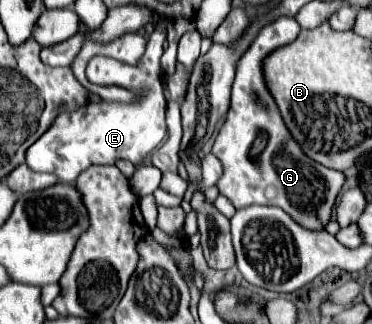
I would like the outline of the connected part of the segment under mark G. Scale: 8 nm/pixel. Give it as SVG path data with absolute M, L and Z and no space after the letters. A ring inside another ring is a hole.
M280 16L278 20L266 24L248 50L242 54L236 66L236 80L232 86L232 102L226 116L226 122L214 142L212 154L216 154L224 164L224 174L218 180L220 192L236 206L246 208L252 204L278 206L294 218L300 226L308 230L324 230L330 222L332 208L336 198L346 182L346 174L318 164L304 154L302 146L292 138L286 128L278 104L270 90L266 88L264 78L264 60L276 50L296 40L300 26L290 16ZM264 138L266 146L260 156L252 158L252 144Z

